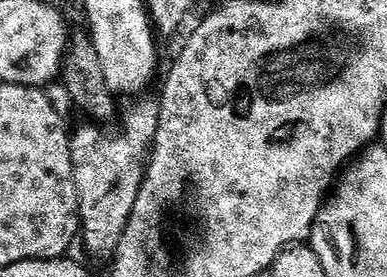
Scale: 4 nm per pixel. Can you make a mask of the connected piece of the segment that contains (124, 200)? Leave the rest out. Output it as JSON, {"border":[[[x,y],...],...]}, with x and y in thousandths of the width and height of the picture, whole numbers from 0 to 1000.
{"border":[[[357,347],[346,379],[326,386],[313,422],[313,466],[295,480],[279,480],[251,451],[186,469],[178,527],[209,765],[204,870],[220,881],[222,906],[240,928],[289,931],[344,773],[349,718],[375,646],[401,473],[411,458],[416,372],[403,347],[385,347]]]}

